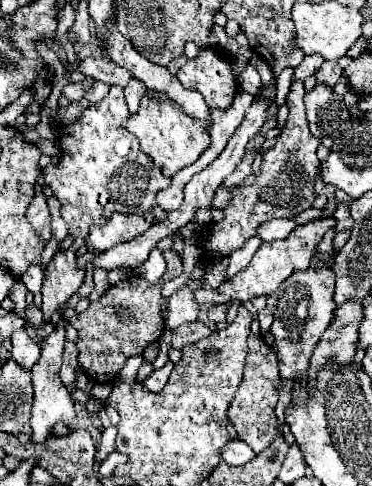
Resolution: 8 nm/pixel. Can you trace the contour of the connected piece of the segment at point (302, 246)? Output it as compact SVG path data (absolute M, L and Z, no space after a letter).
M320 217L320 219L314 219L306 225L298 225L286 239L282 241L274 241L274 243L262 243L260 249L254 253L252 261L248 263L246 269L242 269L240 273L236 273L234 277L226 279L218 291L220 293L226 293L234 299L238 299L240 303L256 297L256 295L270 295L276 291L276 287L286 281L292 273L296 271L306 271L310 267L310 259L318 247L318 243L322 241L324 233L328 229L334 229L336 227L336 219L334 217Z

